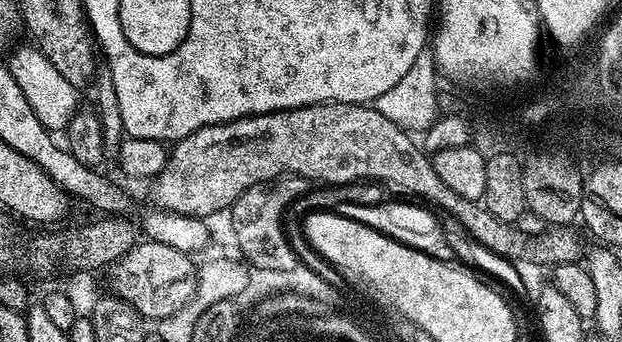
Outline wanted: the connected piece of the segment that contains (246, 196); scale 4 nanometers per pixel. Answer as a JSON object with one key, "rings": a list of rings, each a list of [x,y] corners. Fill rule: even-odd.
{"rings":[[[296,177],[259,183],[245,189],[230,206],[231,235],[248,264],[259,263],[259,267],[275,267],[275,271],[287,271],[287,267],[295,267],[297,257],[293,249],[289,249],[289,241],[285,241],[283,214],[298,200],[295,198],[306,187],[309,187],[308,180]]]}

